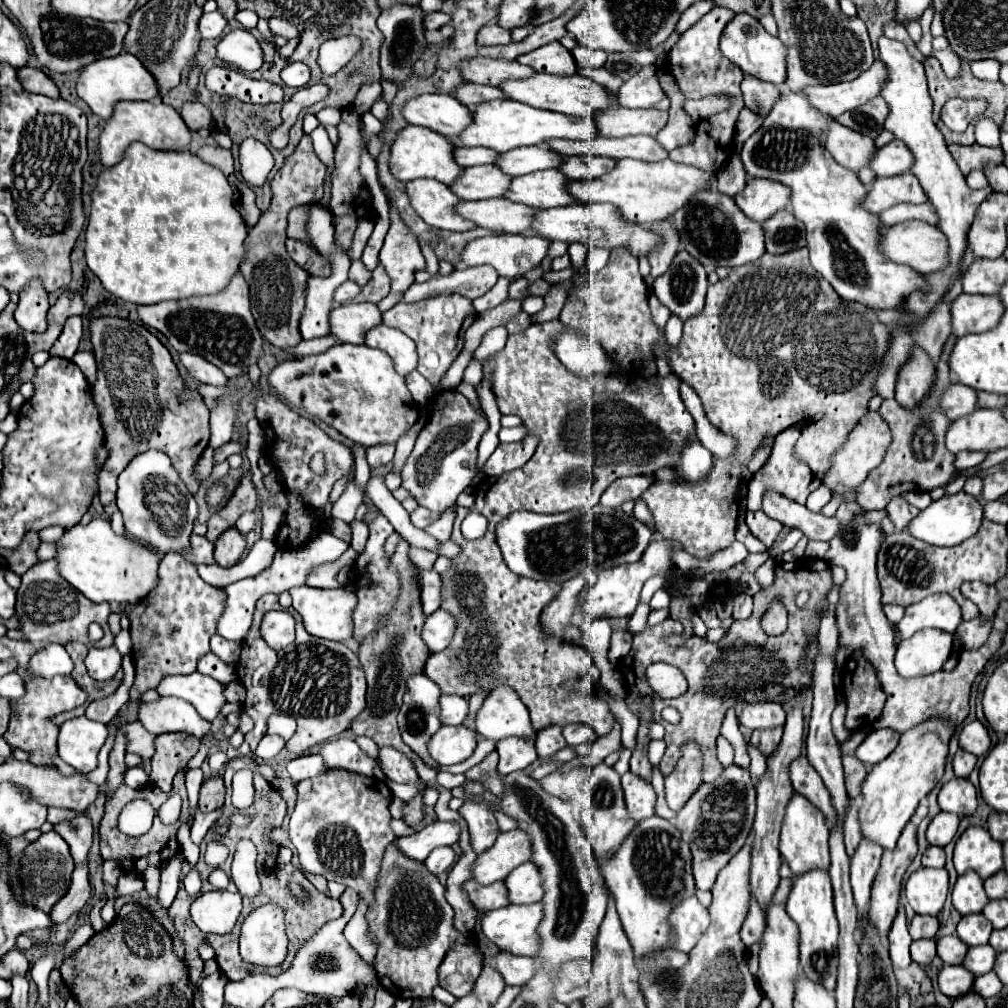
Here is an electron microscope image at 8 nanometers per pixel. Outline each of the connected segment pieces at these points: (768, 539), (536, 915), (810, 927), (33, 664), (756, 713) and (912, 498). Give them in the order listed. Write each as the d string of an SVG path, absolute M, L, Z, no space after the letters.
M747 513L745 521L747 521L749 531L751 531L757 539L761 539L767 547L773 545L775 537L777 537L779 531L783 529L781 523L777 523L775 519L769 519L765 513Z
M543 903L531 905L509 905L487 911L481 927L489 941L501 951L511 955L533 957L539 951L537 927L543 919Z
M807 871L805 875L793 877L793 889L787 901L787 913L799 927L799 949L801 949L801 967L807 979L821 983L827 991L833 991L837 985L837 935L839 925L833 909L833 889L829 873L825 871Z
M57 643L37 651L37 655L33 655L29 661L29 671L41 677L69 675L71 669L73 669L73 661L69 653L65 651L63 645L57 645Z
M749 703L743 707L741 725L749 729L773 729L785 725L785 711L779 703Z
M907 491L907 493L901 493L901 497L917 509L925 509L931 503L931 497L927 491Z

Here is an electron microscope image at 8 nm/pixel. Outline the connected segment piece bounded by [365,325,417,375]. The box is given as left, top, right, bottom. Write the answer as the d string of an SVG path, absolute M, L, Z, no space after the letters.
M379 325L367 333L365 343L369 347L385 351L395 361L395 369L401 375L409 375L417 369L417 351L413 347L413 341L401 331L387 325Z

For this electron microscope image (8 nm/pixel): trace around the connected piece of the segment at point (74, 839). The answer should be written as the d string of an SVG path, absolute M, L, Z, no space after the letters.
M77 813L77 817L65 819L57 825L53 825L53 829L69 843L75 863L77 865L83 863L89 855L91 841L93 841L93 823L91 823L91 819L85 813Z

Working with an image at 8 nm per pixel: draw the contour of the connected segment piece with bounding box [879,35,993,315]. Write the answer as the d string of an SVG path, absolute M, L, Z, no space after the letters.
M885 35L879 37L879 57L883 59L883 63L887 65L887 71L889 71L889 81L883 83L883 87L881 87L881 97L889 103L889 111L891 111L887 121L885 121L885 129L893 131L895 137L901 139L905 145L909 145L909 149L913 151L915 165L911 167L911 173L919 179L929 201L935 205L935 209L939 213L939 225L937 227L949 239L949 257L951 257L949 267L937 275L927 275L929 285L931 285L931 293L927 297L925 295L911 295L909 303L903 307L911 313L927 315L941 301L941 295L945 295L945 291L949 289L951 279L959 273L961 255L963 255L965 243L967 243L967 231L973 223L975 211L977 211L979 203L987 195L993 193L993 189L989 185L985 189L977 189L977 191L967 187L967 183L961 175L961 169L957 167L953 155L949 153L949 149L943 141L943 135L939 133L939 129L935 127L935 123L931 119L933 103L931 103L929 91L927 91L927 79L925 79L923 65L917 63L905 51L903 43L887 39Z

